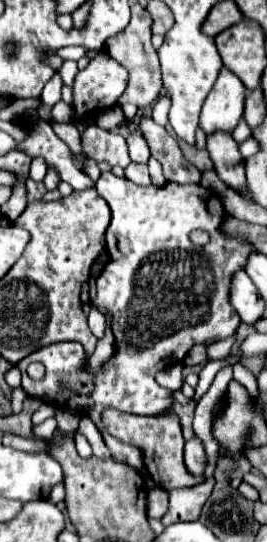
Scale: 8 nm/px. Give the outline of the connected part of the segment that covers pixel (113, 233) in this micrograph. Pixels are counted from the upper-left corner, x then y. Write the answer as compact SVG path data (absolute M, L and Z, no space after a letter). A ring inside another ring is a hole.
M103 172L101 178L97 180L97 192L101 198L105 198L105 202L109 204L111 212L113 212L113 218L111 218L111 224L109 224L109 230L107 230L107 250L109 250L109 264L103 268L101 276L97 278L97 296L93 300L95 308L99 312L107 312L111 314L111 330L113 330L113 336L115 336L115 354L107 360L107 364L103 366L103 372L93 376L89 370L87 370L87 362L83 358L83 350L79 348L79 342L57 342L57 344L51 344L51 346L45 346L45 348L39 348L35 350L35 354L29 354L27 358L23 358L23 362L17 362L17 368L21 370L21 376L23 376L23 390L33 396L33 398L39 398L39 400L45 400L47 404L53 404L55 402L59 406L69 406L73 410L77 410L79 414L91 414L93 422L99 426L101 424L101 416L103 416L103 410L107 408L115 408L115 410L123 410L127 414L139 414L139 416L163 416L171 410L171 404L173 404L173 392L169 392L167 388L161 388L157 382L155 382L155 374L167 366L173 366L173 364L179 364L183 362L185 354L189 352L191 346L195 344L203 344L207 340L225 340L227 336L231 336L237 326L241 324L241 318L235 314L235 310L231 310L231 302L229 302L229 288L231 288L231 274L239 272L239 270L245 270L245 264L247 264L247 254L251 254L251 244L249 242L243 242L243 238L235 238L235 236L227 236L225 230L223 230L223 220L227 218L227 212L221 204L221 198L209 190L209 188L203 188L201 184L175 184L175 182L169 182L161 188L155 188L155 186L137 186L133 184L131 180L127 178L117 178L113 172ZM193 230L207 230L211 240L207 242L205 248L199 248L199 246L193 246L191 240L189 240L189 234ZM31 362L41 362L45 366L45 376L41 380L31 380L27 376L27 366ZM59 382L65 384L65 388L59 388Z

